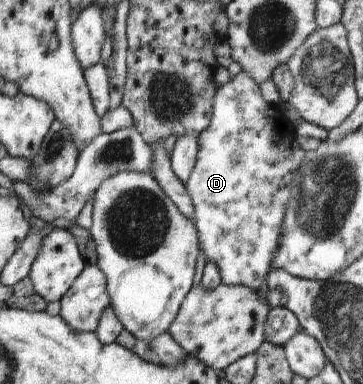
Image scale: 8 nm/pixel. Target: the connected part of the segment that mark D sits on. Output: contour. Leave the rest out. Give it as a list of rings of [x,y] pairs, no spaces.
[[[240,72],[235,75],[231,81],[223,84],[216,90],[212,102],[212,115],[208,127],[200,132],[197,136],[198,153],[196,163],[192,168],[190,177],[186,180],[185,188],[190,196],[193,205],[193,222],[197,227],[199,246],[208,262],[216,264],[219,269],[222,284],[230,286],[246,286],[258,291],[260,285],[267,279],[268,272],[272,269],[271,263],[278,249],[279,239],[281,236],[281,225],[285,214],[285,205],[289,196],[289,187],[295,171],[302,163],[302,158],[306,153],[300,147],[297,136],[294,133],[282,134],[282,119],[284,115],[281,108],[276,105],[270,105],[264,101],[260,93],[260,86],[246,73]]]

